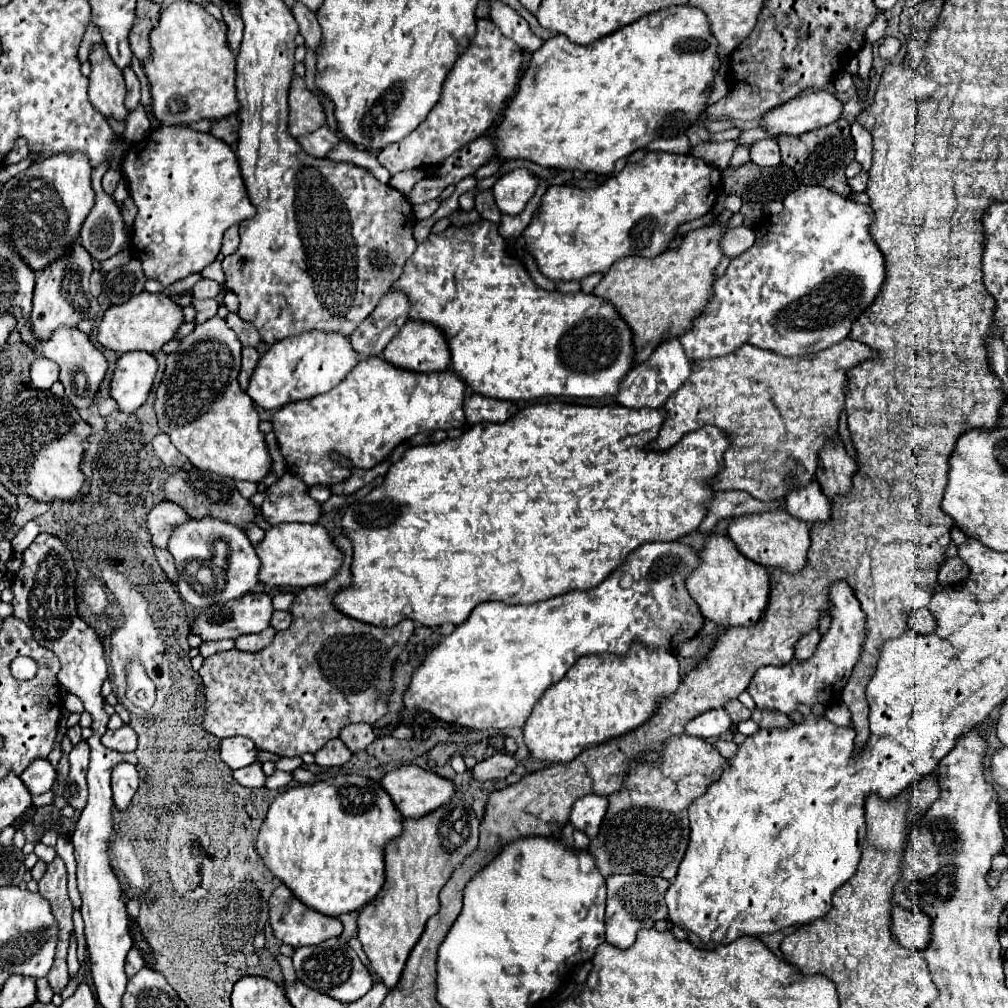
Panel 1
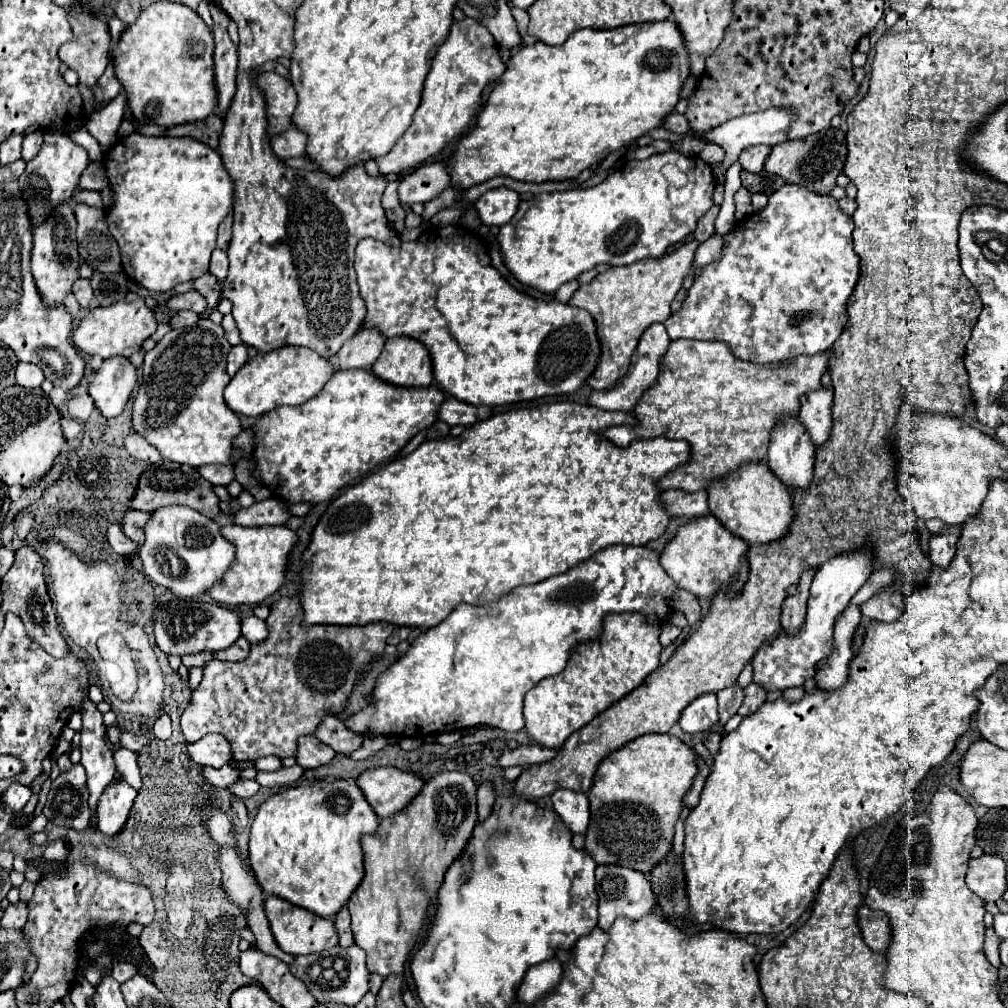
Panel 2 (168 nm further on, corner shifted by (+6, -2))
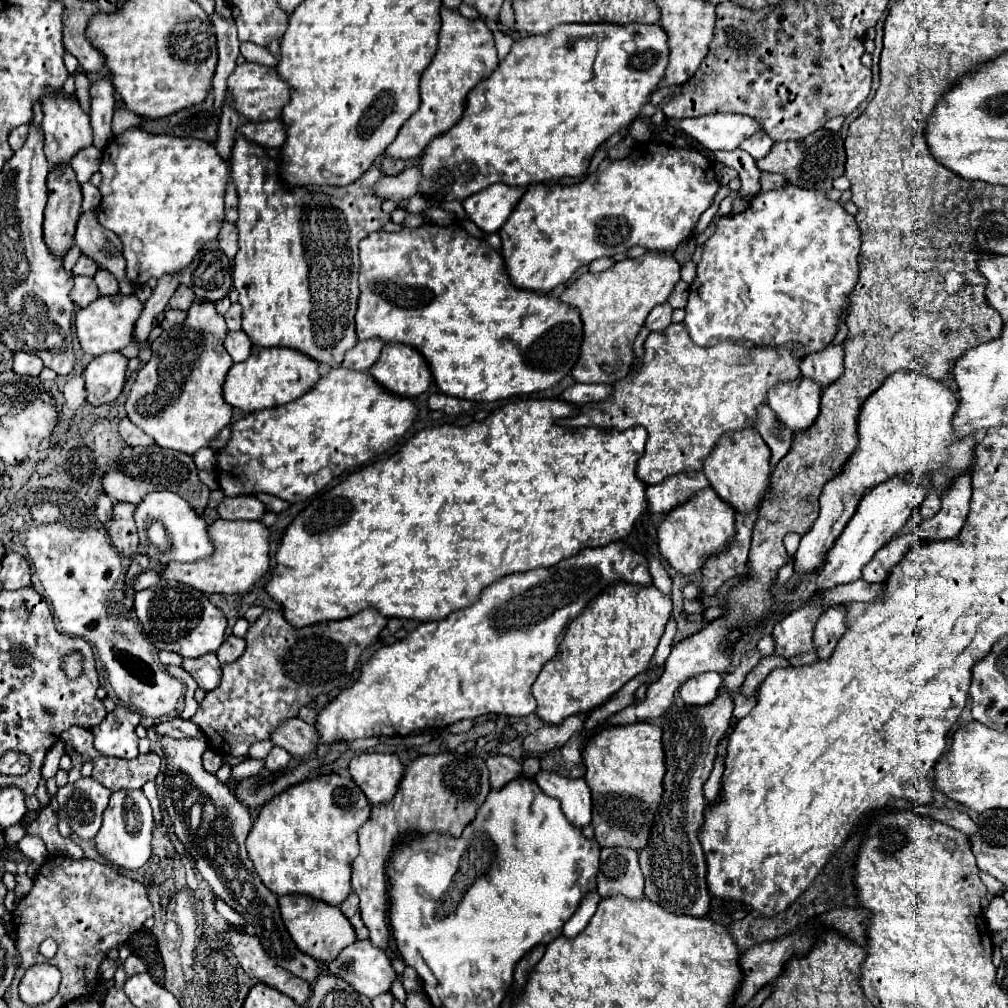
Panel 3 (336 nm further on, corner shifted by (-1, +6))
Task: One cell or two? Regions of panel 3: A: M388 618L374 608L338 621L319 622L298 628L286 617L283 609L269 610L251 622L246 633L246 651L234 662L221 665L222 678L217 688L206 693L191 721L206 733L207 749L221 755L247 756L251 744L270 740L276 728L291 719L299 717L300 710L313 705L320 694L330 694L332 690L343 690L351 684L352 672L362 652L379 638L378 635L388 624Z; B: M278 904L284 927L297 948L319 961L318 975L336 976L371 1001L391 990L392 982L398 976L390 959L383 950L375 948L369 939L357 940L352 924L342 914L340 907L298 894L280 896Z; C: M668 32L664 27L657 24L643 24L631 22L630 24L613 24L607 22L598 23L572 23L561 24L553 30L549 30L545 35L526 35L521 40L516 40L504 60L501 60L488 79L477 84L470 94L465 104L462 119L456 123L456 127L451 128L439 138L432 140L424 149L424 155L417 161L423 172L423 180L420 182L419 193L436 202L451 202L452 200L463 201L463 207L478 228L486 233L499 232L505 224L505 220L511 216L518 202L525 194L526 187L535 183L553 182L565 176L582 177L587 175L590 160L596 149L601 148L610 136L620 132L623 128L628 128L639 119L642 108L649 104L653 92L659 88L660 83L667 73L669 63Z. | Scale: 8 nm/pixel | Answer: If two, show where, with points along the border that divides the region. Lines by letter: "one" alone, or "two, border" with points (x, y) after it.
A: one
B: two, border (357, 940), (343, 947), (328, 961), (319, 963)
C: two, border (525, 187), (509, 185), (498, 181), (476, 191), (463, 201)

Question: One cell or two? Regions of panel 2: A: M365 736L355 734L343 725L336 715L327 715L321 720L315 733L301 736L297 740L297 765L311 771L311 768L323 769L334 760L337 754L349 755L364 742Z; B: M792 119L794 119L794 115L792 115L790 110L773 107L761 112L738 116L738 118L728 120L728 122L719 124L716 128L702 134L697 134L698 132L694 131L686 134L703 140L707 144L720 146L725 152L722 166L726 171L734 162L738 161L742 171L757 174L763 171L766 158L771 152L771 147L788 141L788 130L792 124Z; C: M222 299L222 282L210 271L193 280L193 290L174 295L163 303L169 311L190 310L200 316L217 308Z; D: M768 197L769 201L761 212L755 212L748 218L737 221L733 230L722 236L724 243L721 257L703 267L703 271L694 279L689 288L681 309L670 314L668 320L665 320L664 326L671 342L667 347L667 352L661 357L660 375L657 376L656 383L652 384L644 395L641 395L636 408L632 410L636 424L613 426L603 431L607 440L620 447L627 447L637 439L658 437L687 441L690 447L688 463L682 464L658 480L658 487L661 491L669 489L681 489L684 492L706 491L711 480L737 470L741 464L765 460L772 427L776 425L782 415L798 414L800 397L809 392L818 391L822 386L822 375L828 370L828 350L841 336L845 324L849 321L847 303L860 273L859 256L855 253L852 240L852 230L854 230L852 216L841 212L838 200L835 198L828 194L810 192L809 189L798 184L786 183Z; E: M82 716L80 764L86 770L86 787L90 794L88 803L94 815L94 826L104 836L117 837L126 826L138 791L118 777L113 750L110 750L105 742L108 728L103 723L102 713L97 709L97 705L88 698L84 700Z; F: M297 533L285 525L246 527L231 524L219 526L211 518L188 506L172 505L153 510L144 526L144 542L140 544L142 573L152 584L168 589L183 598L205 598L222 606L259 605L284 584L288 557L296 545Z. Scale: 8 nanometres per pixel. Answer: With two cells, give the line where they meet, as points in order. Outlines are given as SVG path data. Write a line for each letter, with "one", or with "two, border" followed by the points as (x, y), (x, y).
A: two, border (312, 735), (326, 743), (336, 754)
B: two, border (770, 147), (766, 144), (753, 144), (738, 156), (738, 160)
C: two, border (193, 290), (195, 289), (204, 297), (208, 311)
D: two, border (671, 340), (722, 341), (736, 357), (757, 363), (783, 362), (796, 355), (827, 352)
E: two, border (117, 777), (99, 796), (93, 814)
F: two, border (220, 526), (220, 533), (234, 547), (234, 557), (227, 571), (203, 593), (204, 595)

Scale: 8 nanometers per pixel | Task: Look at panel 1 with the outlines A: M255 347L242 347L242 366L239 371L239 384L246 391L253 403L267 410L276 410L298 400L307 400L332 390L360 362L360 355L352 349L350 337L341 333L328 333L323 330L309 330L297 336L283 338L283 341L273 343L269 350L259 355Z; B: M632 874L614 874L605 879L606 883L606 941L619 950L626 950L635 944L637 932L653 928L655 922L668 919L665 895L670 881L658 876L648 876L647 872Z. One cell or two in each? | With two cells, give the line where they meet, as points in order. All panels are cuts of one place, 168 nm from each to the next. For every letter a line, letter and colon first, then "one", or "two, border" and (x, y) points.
A: two, border (260, 356), (250, 375), (246, 390)
B: one

